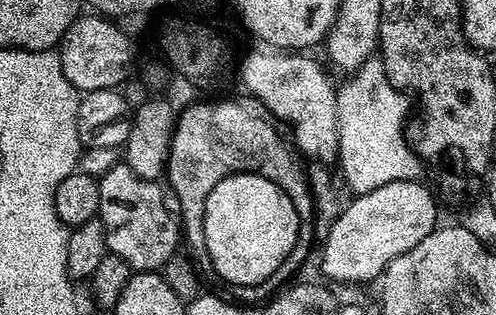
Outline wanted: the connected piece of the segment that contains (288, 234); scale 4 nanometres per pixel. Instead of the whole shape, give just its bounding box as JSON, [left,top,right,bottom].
[204,172,302,285]

